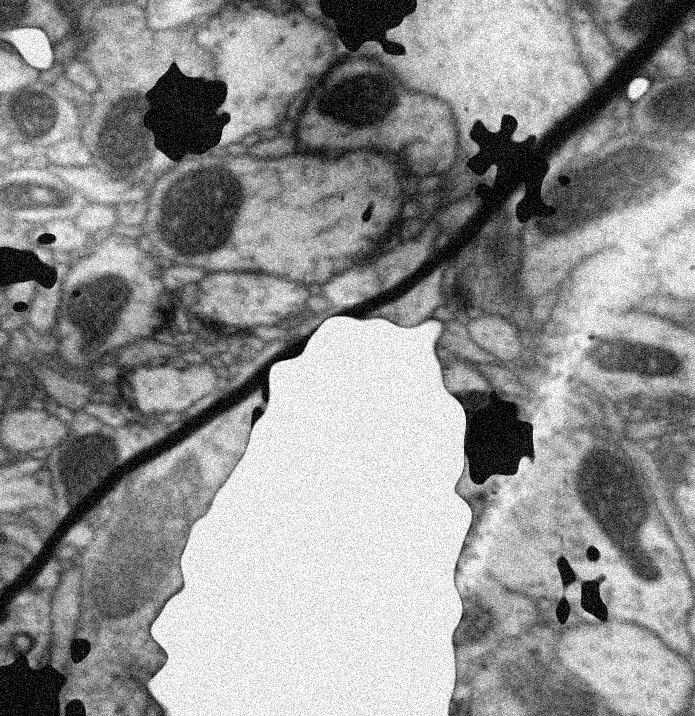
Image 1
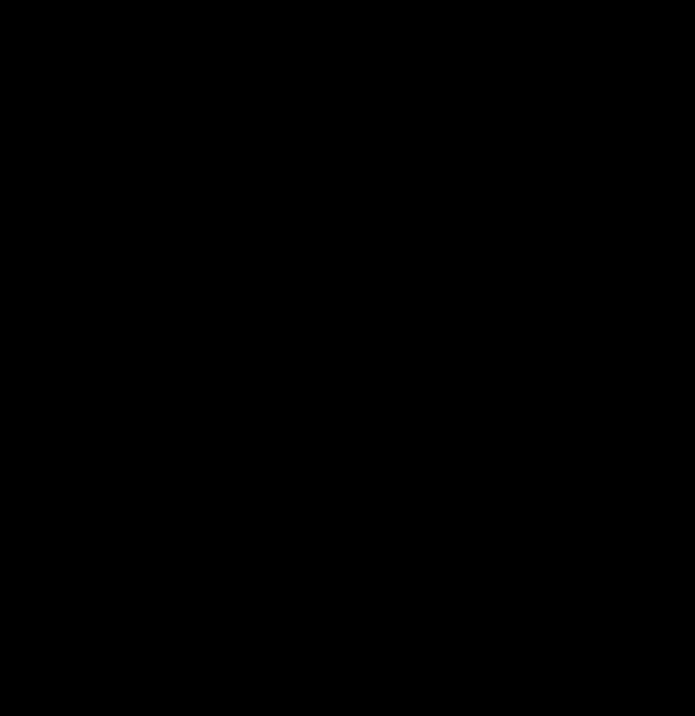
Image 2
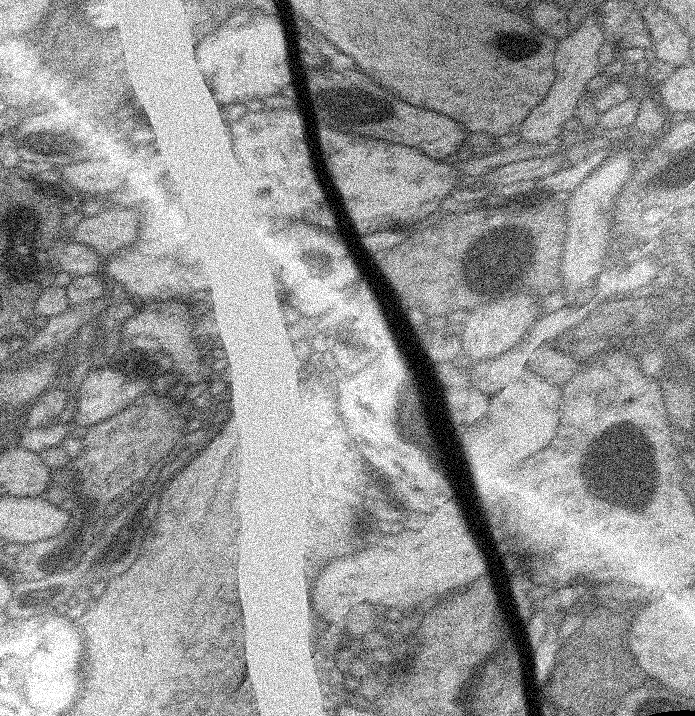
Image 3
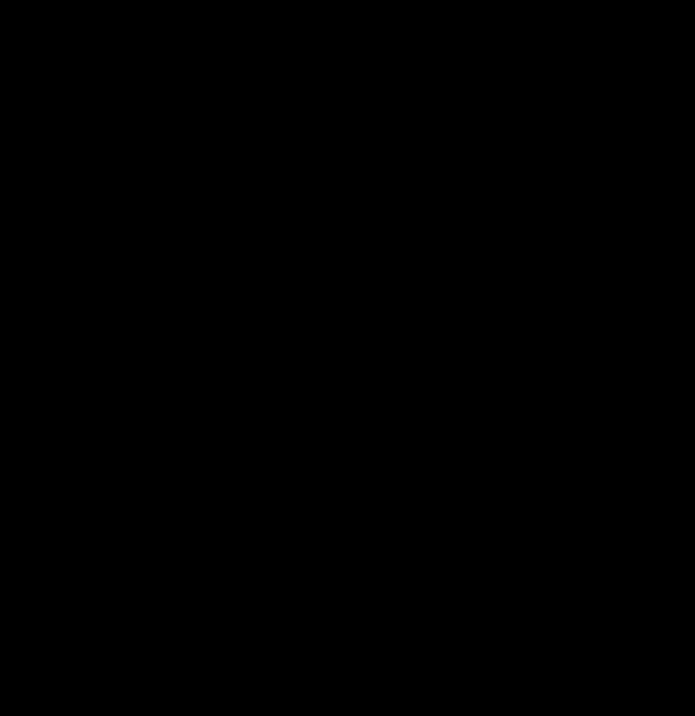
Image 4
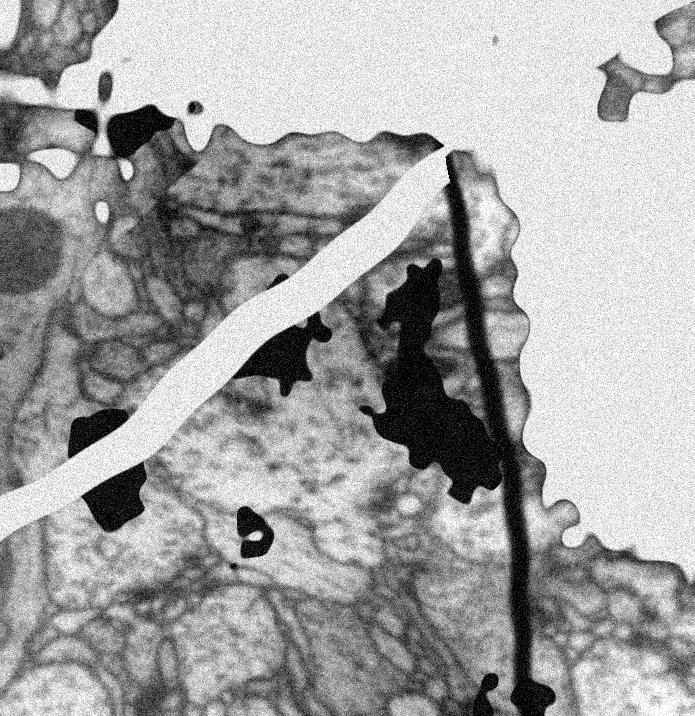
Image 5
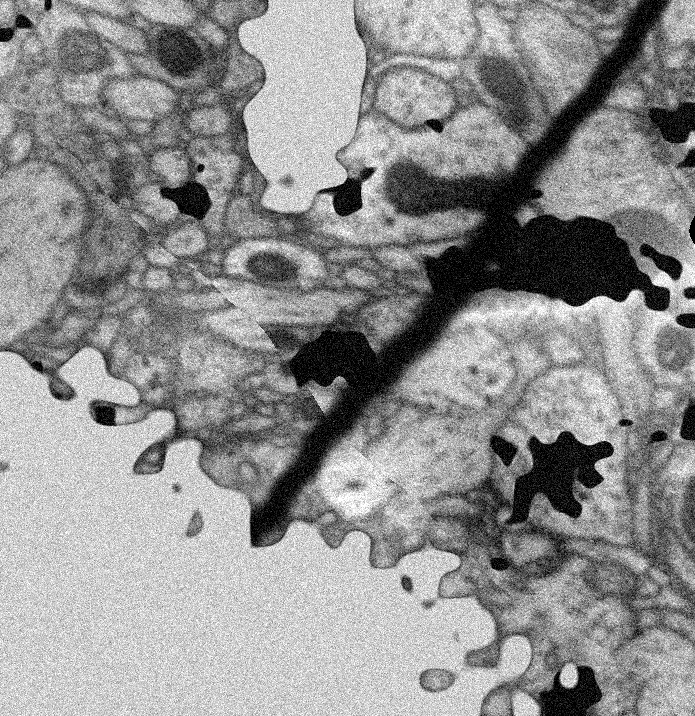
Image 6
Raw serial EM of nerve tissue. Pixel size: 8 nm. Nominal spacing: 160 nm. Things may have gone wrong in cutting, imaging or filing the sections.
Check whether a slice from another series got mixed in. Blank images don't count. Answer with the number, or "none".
none

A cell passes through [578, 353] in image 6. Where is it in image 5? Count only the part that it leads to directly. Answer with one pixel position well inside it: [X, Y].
[97, 387]

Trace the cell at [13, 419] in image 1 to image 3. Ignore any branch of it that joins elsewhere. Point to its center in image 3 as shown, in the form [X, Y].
[23, 473]

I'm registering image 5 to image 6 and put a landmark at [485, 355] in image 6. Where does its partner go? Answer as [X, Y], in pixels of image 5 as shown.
[188, 443]

